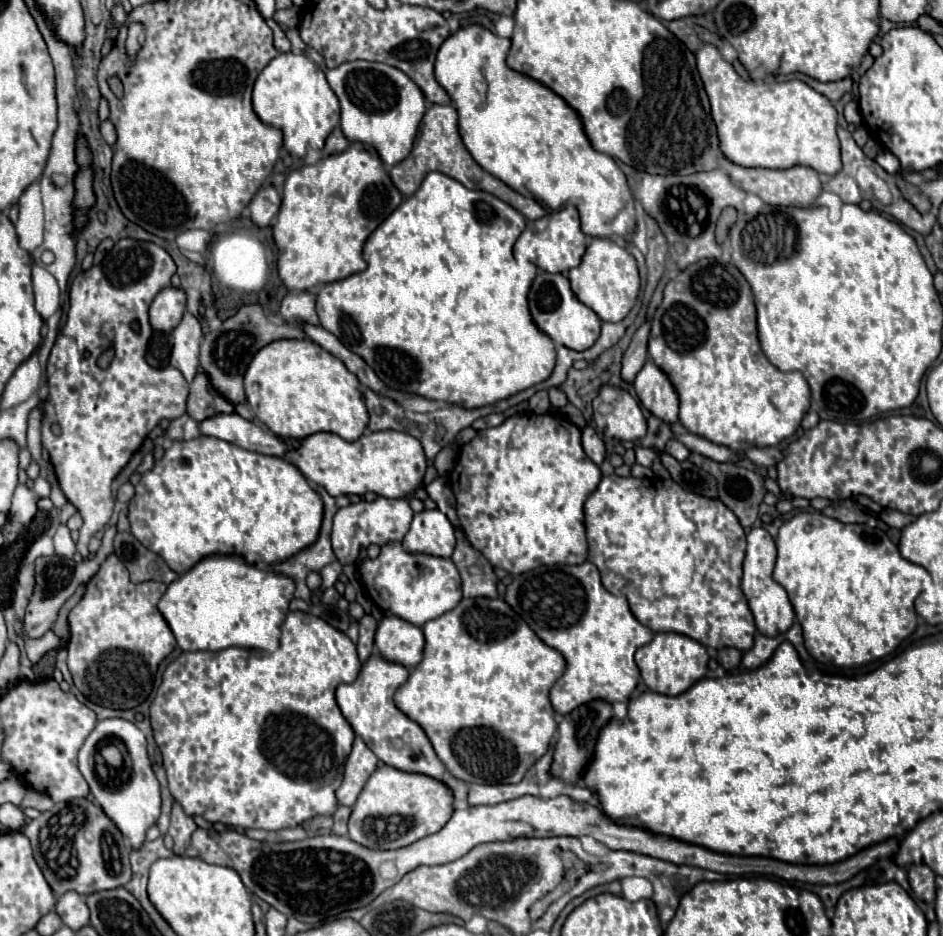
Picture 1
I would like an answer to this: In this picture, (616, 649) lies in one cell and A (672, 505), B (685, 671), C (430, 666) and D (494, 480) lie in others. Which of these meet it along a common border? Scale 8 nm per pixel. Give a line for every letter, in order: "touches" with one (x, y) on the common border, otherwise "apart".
A: touches (619, 595)
B: touches (634, 655)
C: touches (546, 644)
D: touches (549, 565)

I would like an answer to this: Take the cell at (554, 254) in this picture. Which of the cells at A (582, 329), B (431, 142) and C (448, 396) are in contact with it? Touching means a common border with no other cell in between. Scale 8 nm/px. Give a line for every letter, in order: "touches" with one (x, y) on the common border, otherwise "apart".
A: touches (552, 272)
B: touches (538, 218)
C: touches (516, 241)

